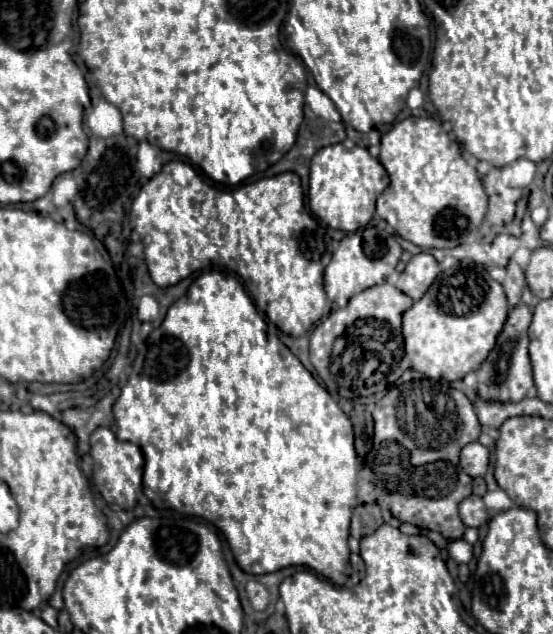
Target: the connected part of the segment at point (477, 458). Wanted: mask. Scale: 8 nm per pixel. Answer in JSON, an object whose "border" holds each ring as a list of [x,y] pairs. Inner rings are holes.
{"border":[[[470,442],[462,448],[460,452],[460,466],[464,468],[464,472],[472,478],[476,476],[484,476],[488,470],[488,460],[490,460],[490,452],[486,446],[482,446],[480,442]]]}

